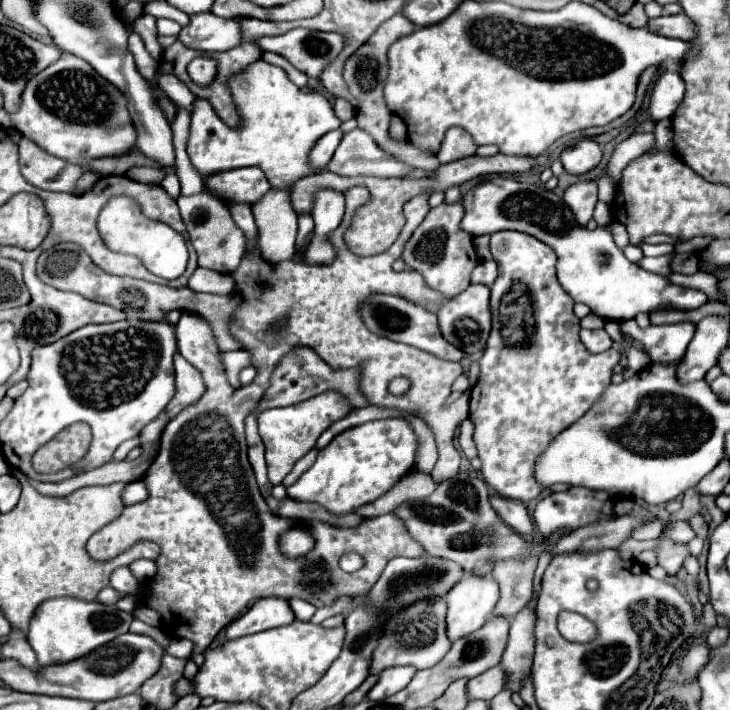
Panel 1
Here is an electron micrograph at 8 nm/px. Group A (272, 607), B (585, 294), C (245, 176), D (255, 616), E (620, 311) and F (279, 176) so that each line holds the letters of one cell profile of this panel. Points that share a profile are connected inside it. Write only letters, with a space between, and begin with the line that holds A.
A D
B E
C
F

